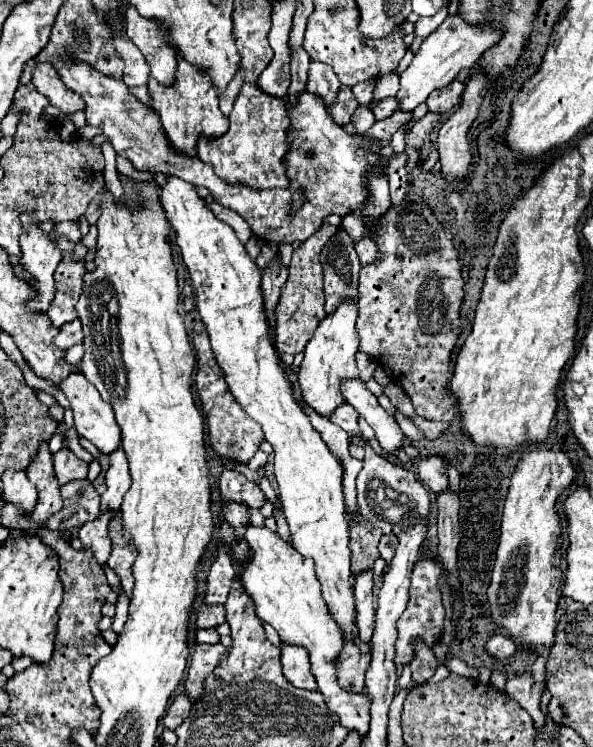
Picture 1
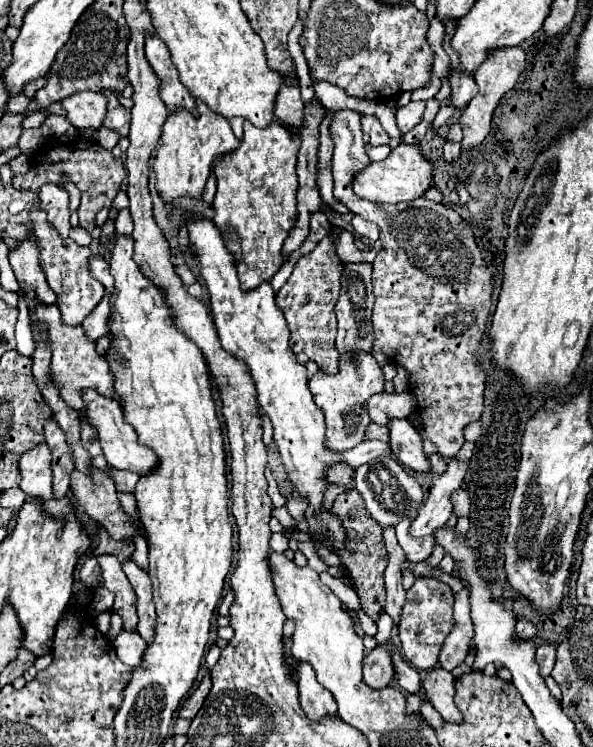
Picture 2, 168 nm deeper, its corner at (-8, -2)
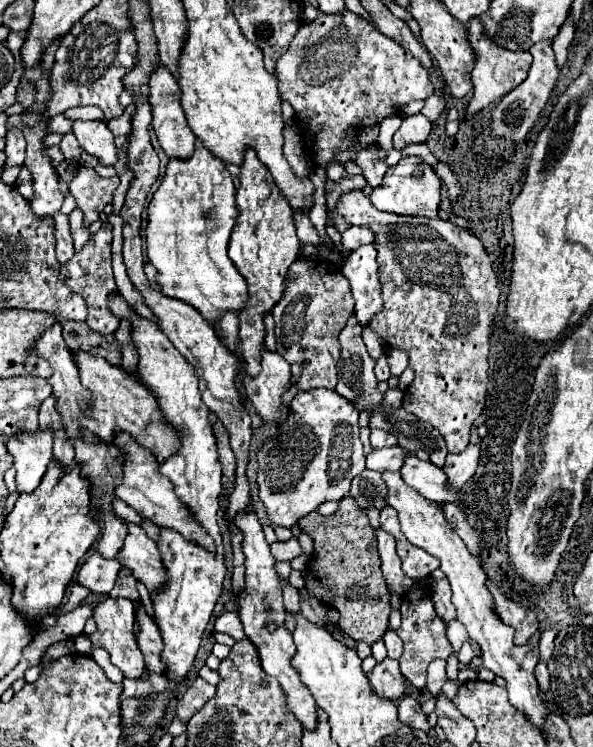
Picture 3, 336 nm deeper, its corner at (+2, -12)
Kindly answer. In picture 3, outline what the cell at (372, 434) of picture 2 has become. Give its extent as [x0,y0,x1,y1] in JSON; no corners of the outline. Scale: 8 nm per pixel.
[370,430,396,448]

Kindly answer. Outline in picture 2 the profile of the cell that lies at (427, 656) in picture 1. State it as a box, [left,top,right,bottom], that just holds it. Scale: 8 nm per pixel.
[422,668,462,724]

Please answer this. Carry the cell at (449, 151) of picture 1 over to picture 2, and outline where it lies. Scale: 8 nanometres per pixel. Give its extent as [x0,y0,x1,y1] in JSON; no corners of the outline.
[460,46,526,148]

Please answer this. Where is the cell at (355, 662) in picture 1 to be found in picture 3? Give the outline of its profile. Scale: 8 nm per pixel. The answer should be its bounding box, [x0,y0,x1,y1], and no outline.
[368,658,406,700]

